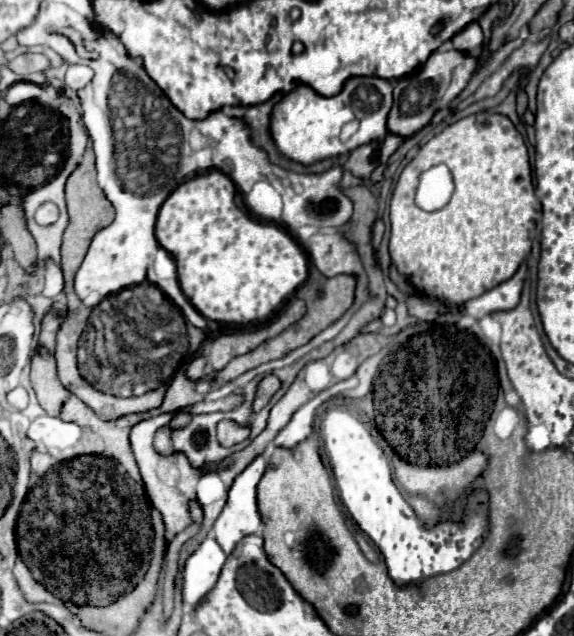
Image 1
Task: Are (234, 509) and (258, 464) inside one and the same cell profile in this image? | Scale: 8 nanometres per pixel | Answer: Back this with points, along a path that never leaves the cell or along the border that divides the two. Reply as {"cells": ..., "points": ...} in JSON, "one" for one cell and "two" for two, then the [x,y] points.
{"cells":"one","points":[[251,474]]}

